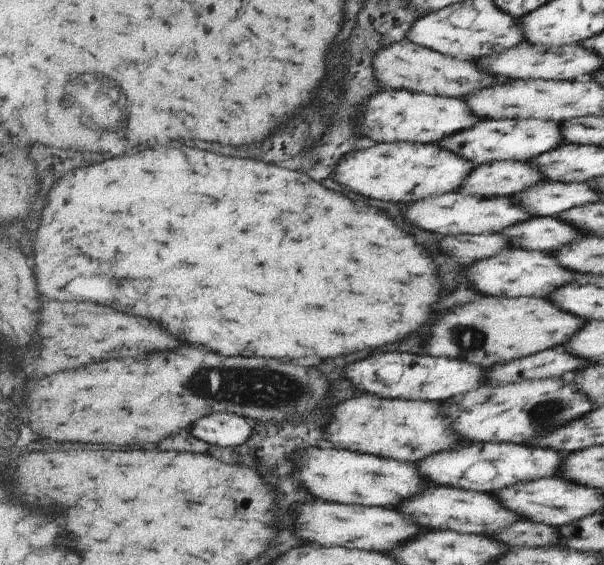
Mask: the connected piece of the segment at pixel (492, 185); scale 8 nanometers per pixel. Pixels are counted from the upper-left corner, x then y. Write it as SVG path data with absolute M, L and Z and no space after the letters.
M496 161L476 165L458 191L485 197L515 196L546 178L529 162Z

